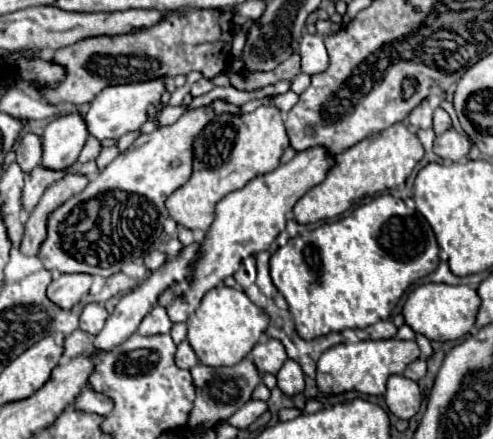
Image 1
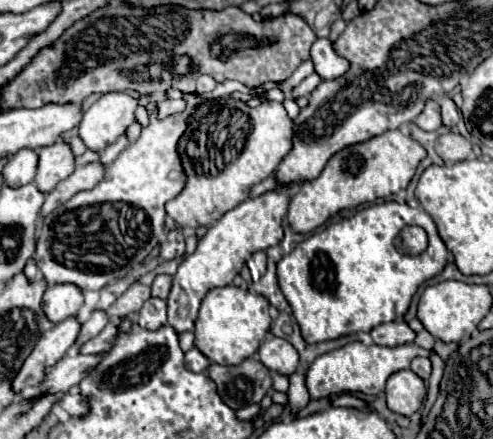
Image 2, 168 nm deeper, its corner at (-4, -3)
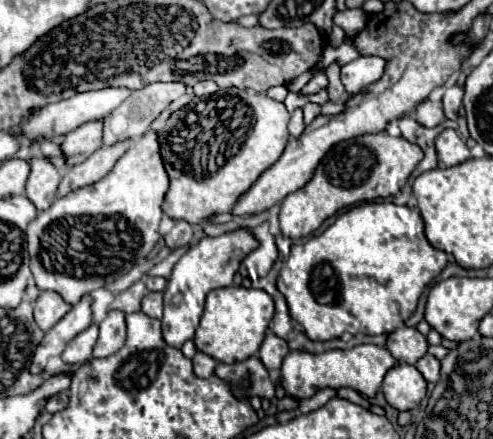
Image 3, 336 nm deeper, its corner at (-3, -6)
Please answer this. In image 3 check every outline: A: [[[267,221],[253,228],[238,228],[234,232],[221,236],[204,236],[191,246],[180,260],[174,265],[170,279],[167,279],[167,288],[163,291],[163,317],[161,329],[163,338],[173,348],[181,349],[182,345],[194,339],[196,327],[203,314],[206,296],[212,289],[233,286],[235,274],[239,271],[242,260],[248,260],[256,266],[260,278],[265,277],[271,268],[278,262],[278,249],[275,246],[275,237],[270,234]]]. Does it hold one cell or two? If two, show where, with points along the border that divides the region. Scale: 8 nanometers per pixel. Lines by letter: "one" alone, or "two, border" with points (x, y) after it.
A: two, border (253, 230), (252, 234), (257, 244), (248, 255)

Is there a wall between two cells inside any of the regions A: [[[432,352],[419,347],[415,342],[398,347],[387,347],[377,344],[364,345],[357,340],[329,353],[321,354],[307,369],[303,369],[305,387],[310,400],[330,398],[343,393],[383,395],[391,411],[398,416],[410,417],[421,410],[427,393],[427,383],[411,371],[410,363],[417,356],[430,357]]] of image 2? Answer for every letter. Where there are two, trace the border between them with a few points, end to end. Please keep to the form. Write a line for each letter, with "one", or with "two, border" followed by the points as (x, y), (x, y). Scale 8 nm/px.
A: two, border (409, 368), (402, 368), (393, 372), (386, 379), (383, 394)

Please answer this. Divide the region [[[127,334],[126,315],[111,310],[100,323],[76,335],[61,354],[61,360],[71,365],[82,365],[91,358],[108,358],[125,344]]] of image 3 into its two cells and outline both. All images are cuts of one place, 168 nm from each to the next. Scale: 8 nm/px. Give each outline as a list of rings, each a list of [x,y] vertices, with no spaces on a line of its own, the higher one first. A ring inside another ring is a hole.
[[[111,310],[99,323],[98,340],[92,349],[93,358],[108,358],[125,344],[127,334],[126,315],[120,310]]]
[[[93,323],[89,328],[76,335],[61,354],[61,360],[71,365],[82,365],[91,360],[92,349],[98,340],[99,323]]]

